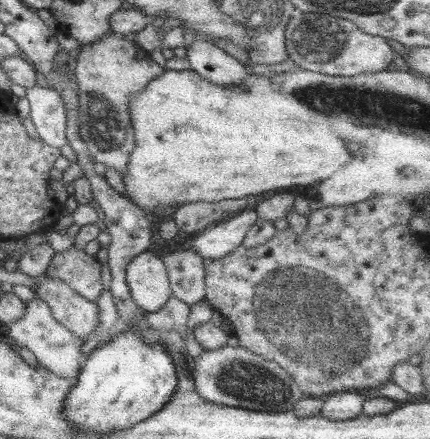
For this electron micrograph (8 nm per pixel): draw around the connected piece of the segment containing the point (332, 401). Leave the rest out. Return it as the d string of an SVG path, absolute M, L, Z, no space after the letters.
M352 391L335 393L322 401L320 415L330 420L350 420L362 414L366 398Z

